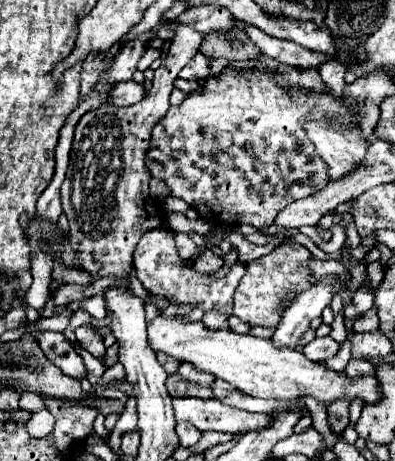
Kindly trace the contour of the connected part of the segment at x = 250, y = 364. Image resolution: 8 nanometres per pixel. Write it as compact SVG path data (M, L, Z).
M159 313L153 321L149 321L147 325L147 341L149 347L155 353L165 353L171 355L175 359L179 359L181 363L191 363L195 369L203 371L203 373L211 373L227 383L231 383L233 387L241 389L243 393L251 395L251 397L261 397L261 399L295 399L295 397L303 397L303 395L311 395L317 401L331 405L335 399L339 397L347 397L349 401L355 397L361 397L365 403L377 403L379 401L379 383L373 375L361 375L361 377L347 377L345 373L335 373L331 369L327 369L321 363L313 363L309 361L301 351L289 349L289 347L281 347L277 349L269 339L259 339L253 335L239 335L235 331L227 331L227 329L207 329L201 321L183 321L177 315L167 317L165 313Z

